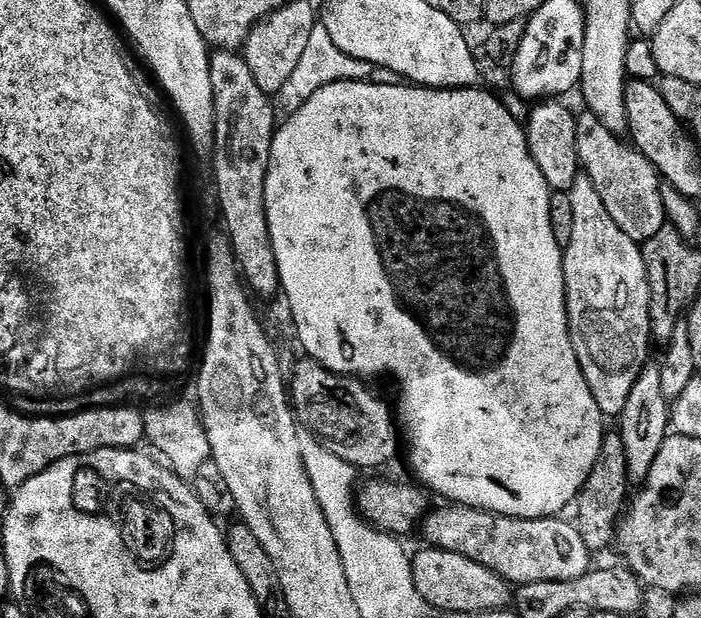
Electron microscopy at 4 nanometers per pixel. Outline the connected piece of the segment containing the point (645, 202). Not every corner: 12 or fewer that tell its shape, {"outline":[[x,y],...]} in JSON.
{"outline":[[599,129],[578,157],[615,223],[642,244],[668,222],[654,165]]}

